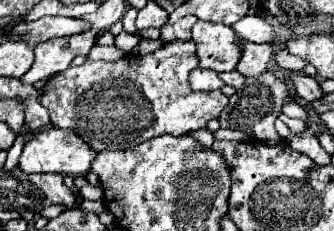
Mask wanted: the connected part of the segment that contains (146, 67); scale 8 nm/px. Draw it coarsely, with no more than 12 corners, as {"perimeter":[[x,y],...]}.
{"perimeter":[[193,41],[51,77],[51,125],[95,151],[185,135],[221,91],[191,91]]}

